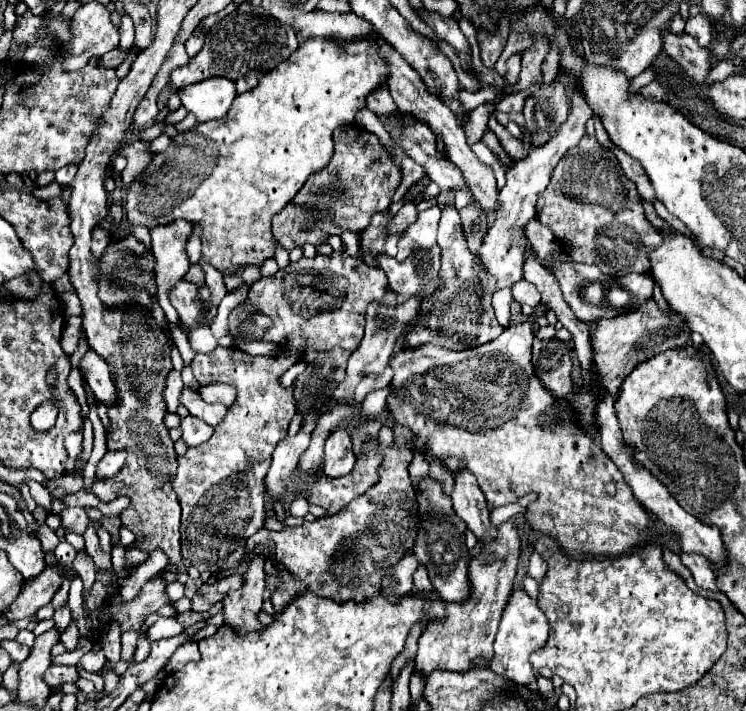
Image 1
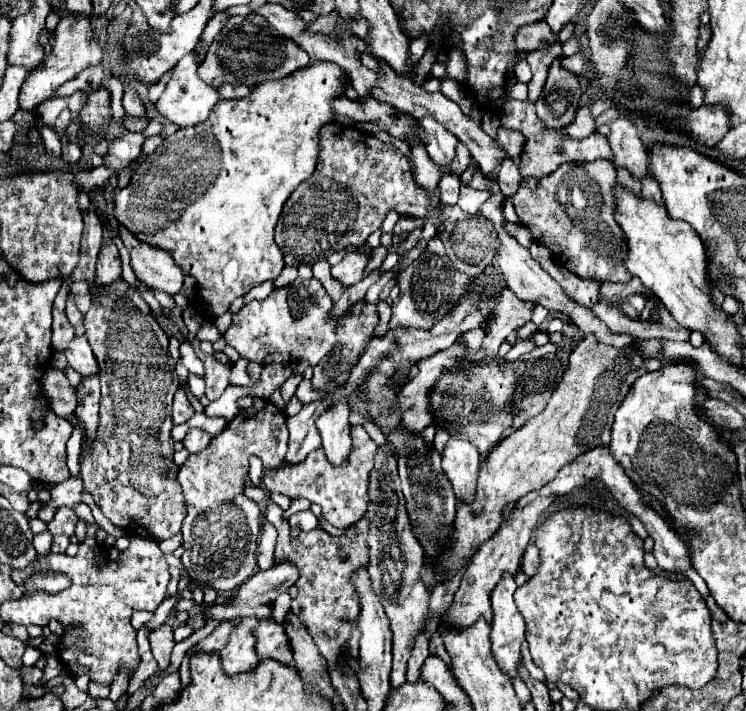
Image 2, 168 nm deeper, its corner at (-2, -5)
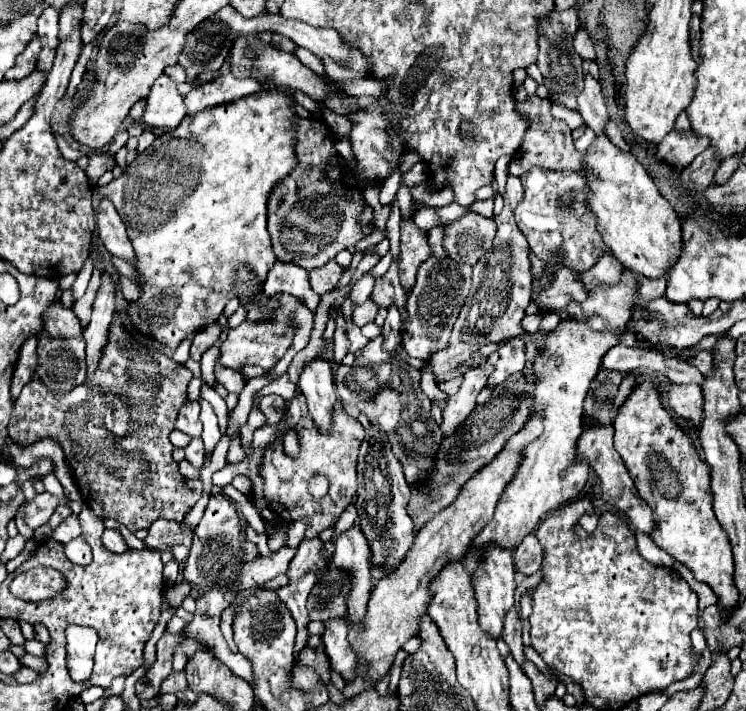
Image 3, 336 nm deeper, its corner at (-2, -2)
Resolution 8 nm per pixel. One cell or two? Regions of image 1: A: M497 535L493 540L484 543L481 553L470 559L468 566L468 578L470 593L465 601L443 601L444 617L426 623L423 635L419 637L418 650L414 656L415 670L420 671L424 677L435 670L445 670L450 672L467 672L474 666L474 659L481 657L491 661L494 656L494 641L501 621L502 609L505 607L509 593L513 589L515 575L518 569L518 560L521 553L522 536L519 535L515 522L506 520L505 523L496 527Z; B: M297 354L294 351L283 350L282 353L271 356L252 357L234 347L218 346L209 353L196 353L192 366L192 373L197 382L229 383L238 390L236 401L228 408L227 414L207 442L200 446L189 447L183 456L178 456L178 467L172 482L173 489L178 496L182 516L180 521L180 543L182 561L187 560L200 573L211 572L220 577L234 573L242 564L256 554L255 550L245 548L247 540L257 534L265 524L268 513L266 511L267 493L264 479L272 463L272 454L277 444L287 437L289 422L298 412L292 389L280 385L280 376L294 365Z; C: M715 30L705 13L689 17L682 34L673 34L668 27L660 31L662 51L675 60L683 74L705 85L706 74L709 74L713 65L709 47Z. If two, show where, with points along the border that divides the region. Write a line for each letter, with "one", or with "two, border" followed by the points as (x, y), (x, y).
A: one
B: one
C: two, border (685, 32), (701, 45), (708, 48)

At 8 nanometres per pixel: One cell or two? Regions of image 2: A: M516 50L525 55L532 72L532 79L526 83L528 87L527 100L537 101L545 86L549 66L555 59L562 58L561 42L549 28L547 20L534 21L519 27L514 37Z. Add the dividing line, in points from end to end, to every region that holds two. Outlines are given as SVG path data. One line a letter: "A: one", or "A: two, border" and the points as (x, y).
A: two, border (557, 39), (549, 47), (532, 50), (525, 55)

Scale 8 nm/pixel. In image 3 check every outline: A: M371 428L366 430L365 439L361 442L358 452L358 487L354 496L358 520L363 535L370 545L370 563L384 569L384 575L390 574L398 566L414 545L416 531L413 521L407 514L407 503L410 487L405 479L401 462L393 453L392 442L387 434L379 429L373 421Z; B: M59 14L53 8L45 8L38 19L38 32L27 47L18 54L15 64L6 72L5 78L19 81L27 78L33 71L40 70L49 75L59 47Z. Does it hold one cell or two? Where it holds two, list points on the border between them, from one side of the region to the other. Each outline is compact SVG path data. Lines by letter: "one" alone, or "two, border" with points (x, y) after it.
A: one
B: two, border (36, 37), (40, 43), (40, 50), (35, 63), (36, 68)

